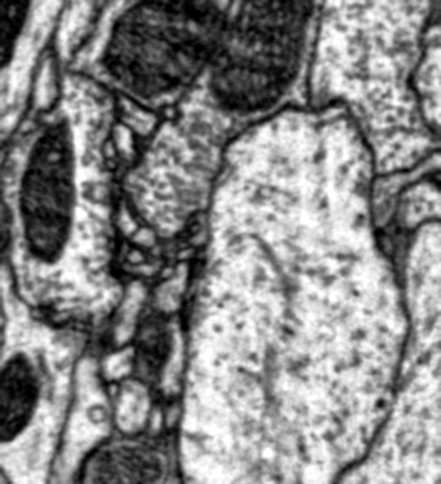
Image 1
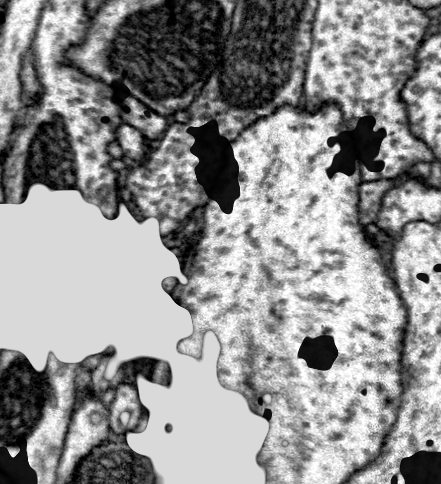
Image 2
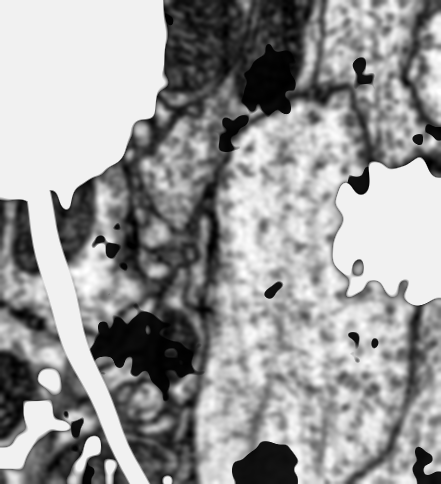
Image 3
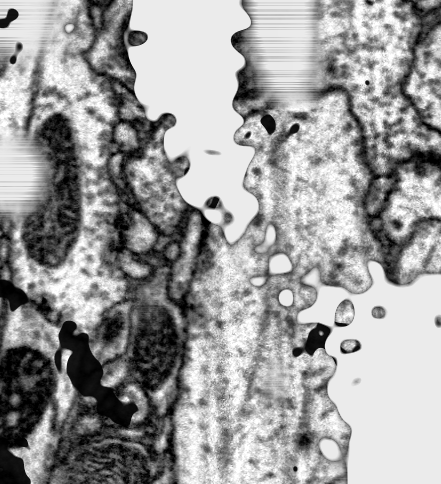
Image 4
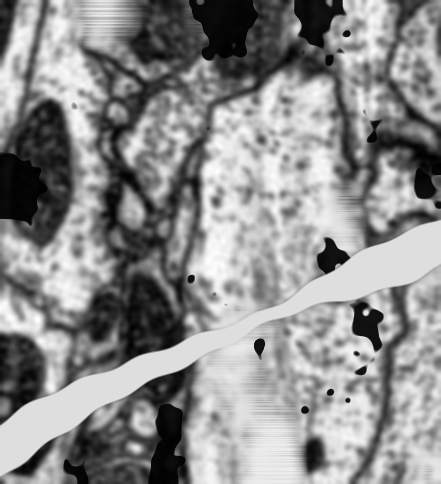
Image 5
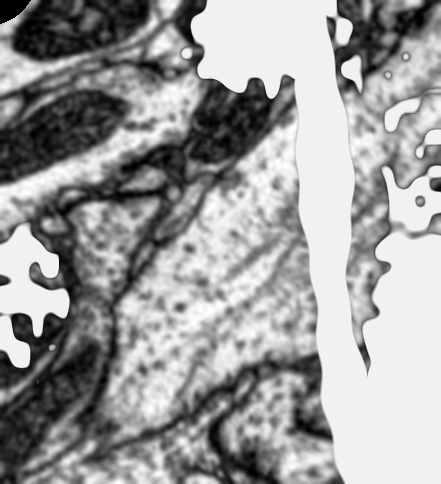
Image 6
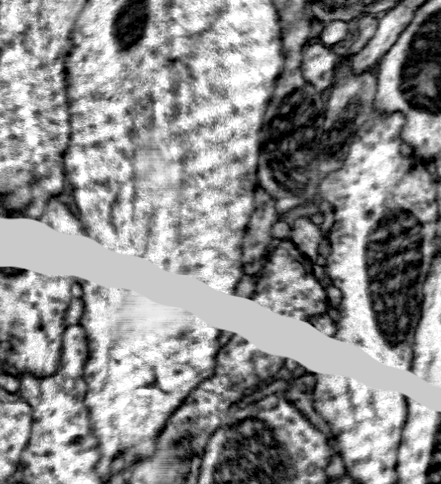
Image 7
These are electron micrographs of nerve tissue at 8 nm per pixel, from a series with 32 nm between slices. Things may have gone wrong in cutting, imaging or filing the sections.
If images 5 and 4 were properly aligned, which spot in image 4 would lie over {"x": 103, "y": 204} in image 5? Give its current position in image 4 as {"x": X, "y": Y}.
{"x": 111, "y": 231}

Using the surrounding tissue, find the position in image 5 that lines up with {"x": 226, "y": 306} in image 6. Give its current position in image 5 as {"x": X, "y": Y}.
{"x": 276, "y": 194}

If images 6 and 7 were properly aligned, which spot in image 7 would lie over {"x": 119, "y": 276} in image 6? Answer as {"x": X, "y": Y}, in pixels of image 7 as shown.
{"x": 231, "y": 350}

